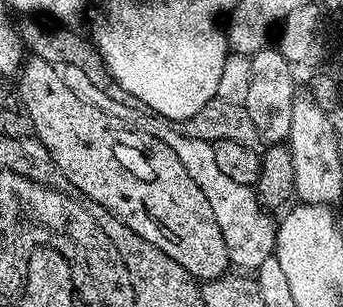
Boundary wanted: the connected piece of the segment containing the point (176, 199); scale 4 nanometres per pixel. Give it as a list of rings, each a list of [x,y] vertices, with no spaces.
[[[27,58],[17,76],[16,86],[18,96],[24,101],[24,109],[28,109],[34,122],[33,134],[38,142],[44,145],[44,149],[48,149],[48,153],[54,164],[60,169],[60,173],[64,177],[68,177],[68,181],[81,195],[85,195],[93,204],[104,205],[104,209],[112,212],[120,221],[124,221],[124,225],[128,225],[128,229],[132,229],[132,233],[144,237],[144,241],[148,241],[152,245],[156,245],[156,249],[168,253],[168,257],[172,257],[172,261],[176,261],[176,265],[184,265],[184,269],[188,269],[188,273],[193,275],[195,279],[199,281],[220,279],[231,270],[232,264],[228,257],[228,245],[224,245],[224,233],[220,233],[220,225],[216,225],[216,213],[212,213],[212,205],[208,205],[208,197],[204,197],[204,193],[200,193],[200,185],[196,185],[196,181],[192,181],[192,177],[188,177],[188,169],[184,169],[180,157],[176,157],[176,153],[172,153],[172,149],[168,149],[168,145],[164,145],[164,141],[139,131],[137,127],[129,123],[123,123],[114,115],[104,113],[104,109],[96,109],[96,105],[92,105],[86,99],[81,99],[76,93],[72,93],[72,89],[68,89],[68,85],[64,85],[57,66],[43,59]]]

